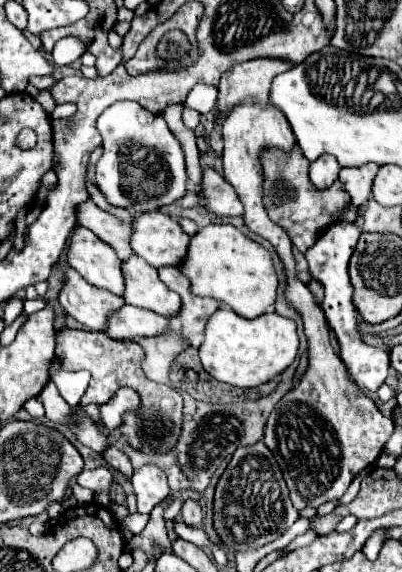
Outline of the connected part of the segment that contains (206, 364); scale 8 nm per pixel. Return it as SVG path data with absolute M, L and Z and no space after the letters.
M219 308L207 320L205 340L199 346L199 356L203 368L213 378L237 388L253 388L281 374L295 360L297 348L299 336L293 320L275 312L247 320L235 314L231 308Z

